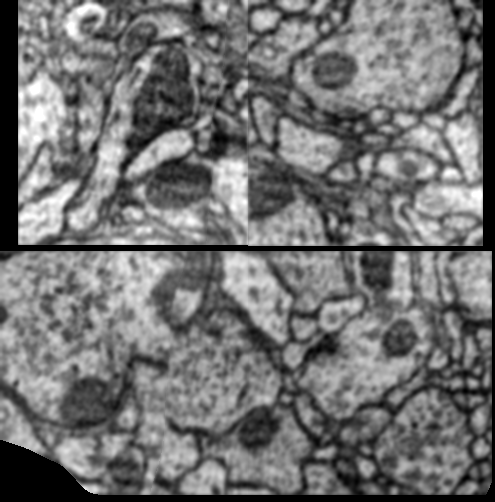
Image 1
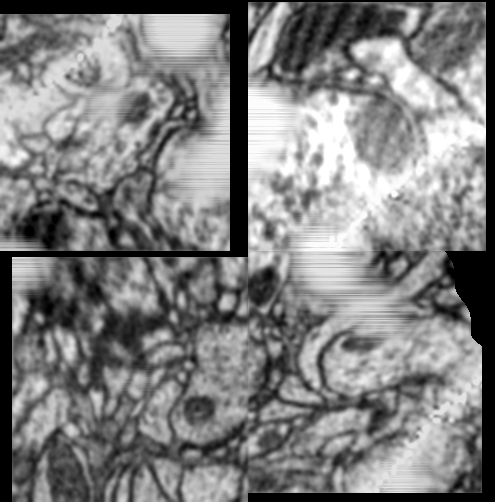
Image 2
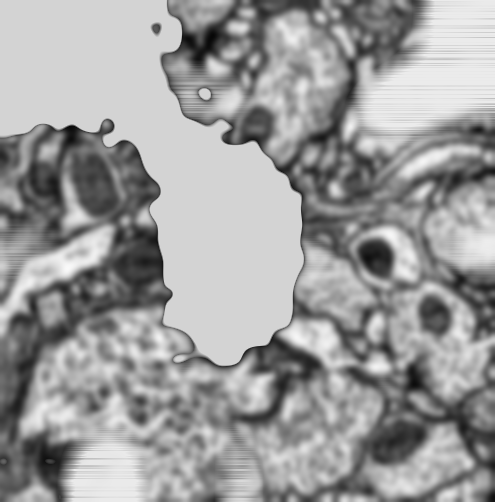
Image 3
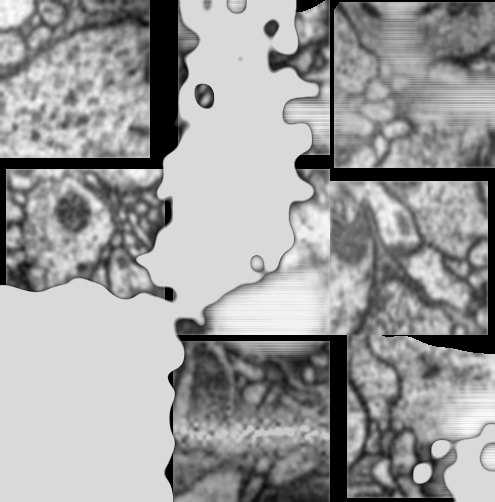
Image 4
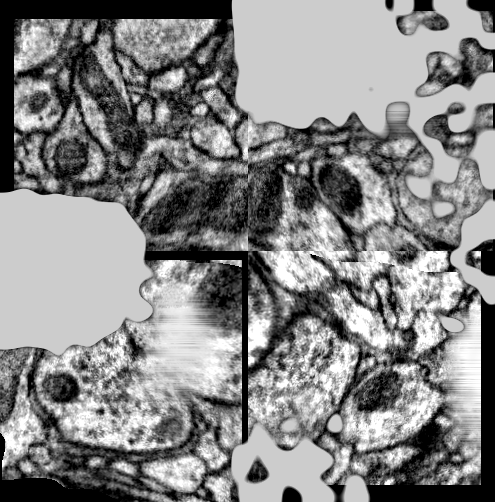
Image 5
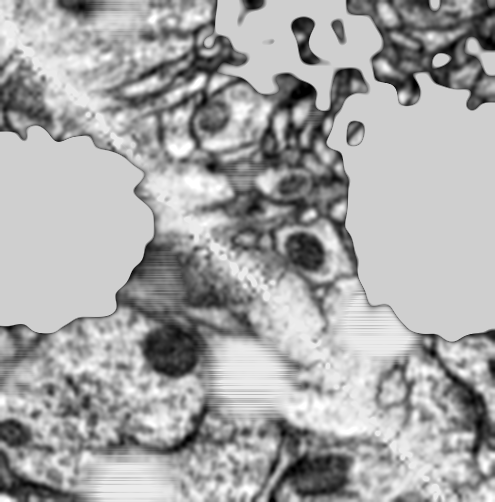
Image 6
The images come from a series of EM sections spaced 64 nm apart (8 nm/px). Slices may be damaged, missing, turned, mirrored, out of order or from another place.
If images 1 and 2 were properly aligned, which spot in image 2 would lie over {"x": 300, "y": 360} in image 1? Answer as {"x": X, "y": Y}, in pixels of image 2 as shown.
{"x": 44, "y": 166}

